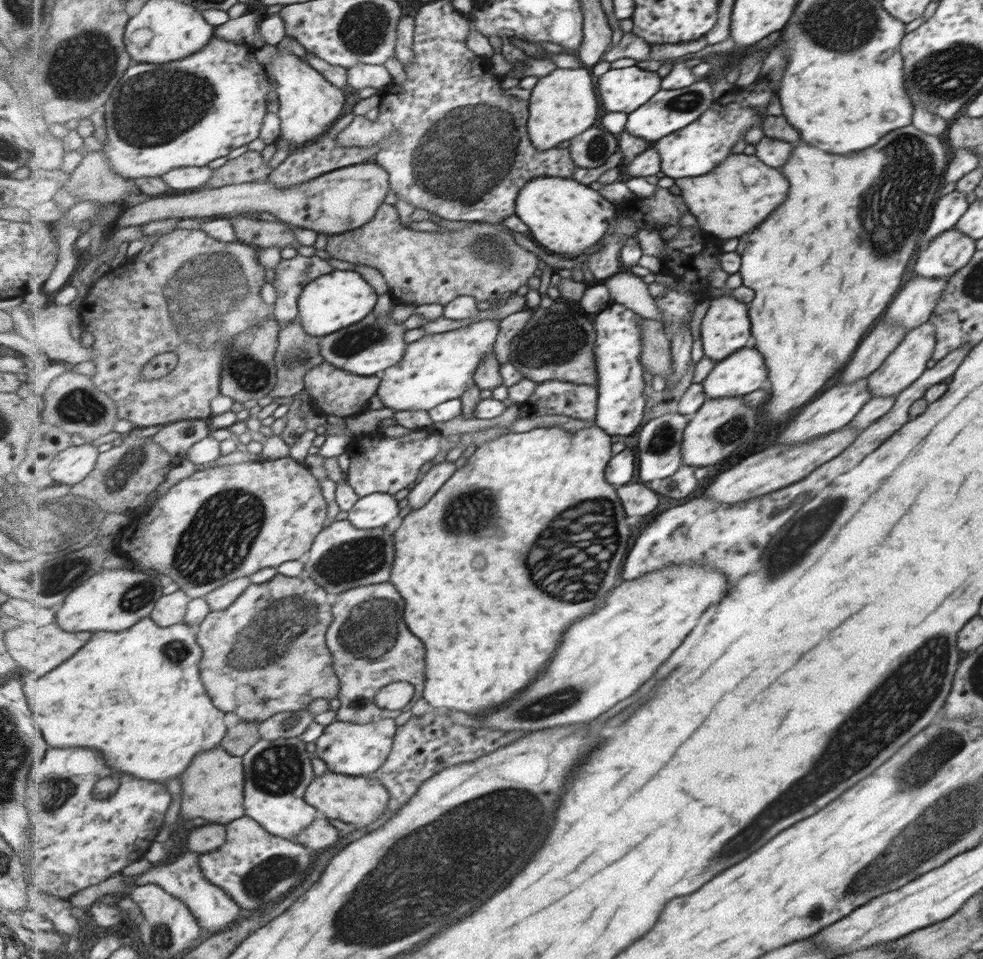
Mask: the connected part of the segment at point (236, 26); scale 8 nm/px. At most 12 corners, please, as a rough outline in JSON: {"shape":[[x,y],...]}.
{"shape":[[259,12],[229,19],[215,36],[255,49],[256,32],[266,16]]}

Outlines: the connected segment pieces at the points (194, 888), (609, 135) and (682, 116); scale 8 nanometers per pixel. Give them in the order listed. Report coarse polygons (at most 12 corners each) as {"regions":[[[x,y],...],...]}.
{"regions":[[[188,852],[135,877],[180,898],[209,935],[246,911]],[[591,127],[568,148],[577,167],[600,169],[619,136]],[[707,82],[661,89],[626,130],[657,140],[689,126],[711,102]]]}

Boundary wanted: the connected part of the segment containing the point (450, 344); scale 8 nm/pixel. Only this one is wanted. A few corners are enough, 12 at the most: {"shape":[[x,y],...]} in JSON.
{"shape":[[500,320],[409,343],[380,374],[395,410],[431,410],[475,385]]}

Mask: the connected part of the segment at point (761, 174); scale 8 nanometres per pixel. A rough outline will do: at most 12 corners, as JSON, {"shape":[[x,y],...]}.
{"shape":[[731,154],[703,178],[679,178],[699,228],[753,230],[785,200],[787,180]]}

